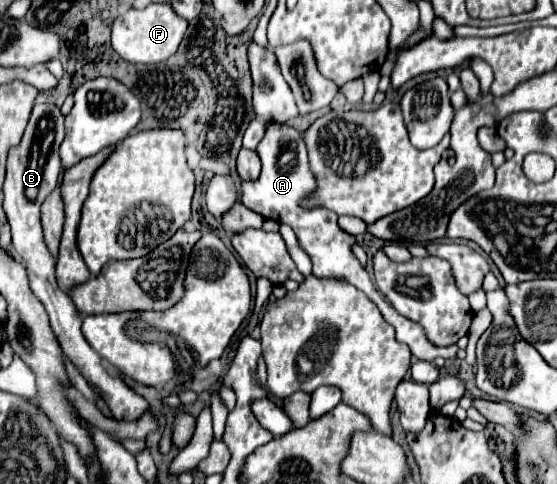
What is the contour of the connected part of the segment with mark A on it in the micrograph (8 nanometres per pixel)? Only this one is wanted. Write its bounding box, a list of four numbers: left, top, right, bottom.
[241,124,457,360]

